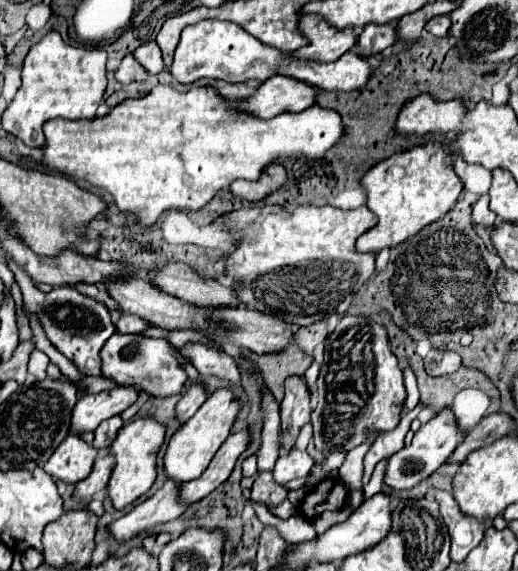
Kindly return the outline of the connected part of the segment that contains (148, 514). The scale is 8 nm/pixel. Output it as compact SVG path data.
M166 480L166 484L150 498L134 506L132 512L124 514L120 520L110 524L110 534L116 542L126 542L140 534L142 530L166 524L184 514L188 504L180 500L180 484Z

